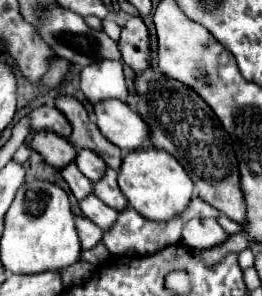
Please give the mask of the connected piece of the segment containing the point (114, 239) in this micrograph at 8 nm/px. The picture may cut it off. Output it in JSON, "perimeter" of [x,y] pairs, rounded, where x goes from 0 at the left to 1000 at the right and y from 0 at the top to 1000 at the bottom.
{"perimeter":[[[485,703],[454,716],[439,764],[393,791],[393,824],[439,865],[469,865],[492,838],[515,838],[538,865],[569,865],[645,824],[676,824],[691,777],[691,743],[599,757],[592,743],[553,743],[538,723],[508,716],[508,703]]]}

